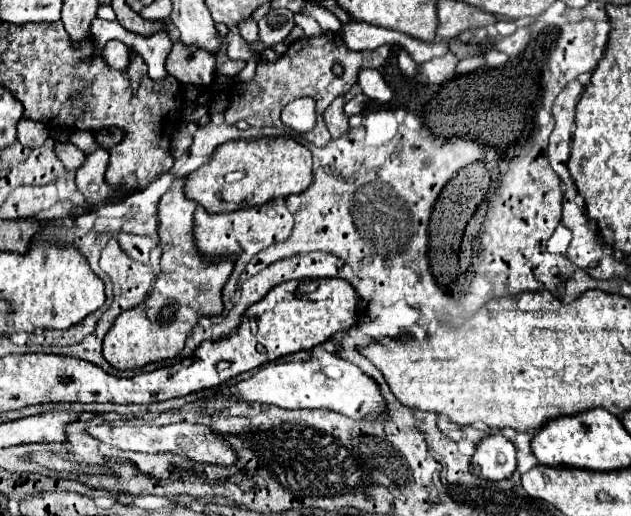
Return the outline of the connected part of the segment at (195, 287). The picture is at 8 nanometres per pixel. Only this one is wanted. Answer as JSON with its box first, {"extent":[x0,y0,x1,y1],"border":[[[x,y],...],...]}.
{"extent":[102,179,236,371],"border":[[[184,179],[172,181],[170,189],[162,195],[158,207],[162,271],[148,297],[140,305],[120,313],[104,337],[102,355],[114,369],[130,371],[162,359],[174,359],[184,349],[184,341],[200,317],[222,313],[222,289],[232,275],[236,257],[208,261],[208,257],[196,249],[196,239],[192,237],[196,205],[198,203],[184,193]]]}

